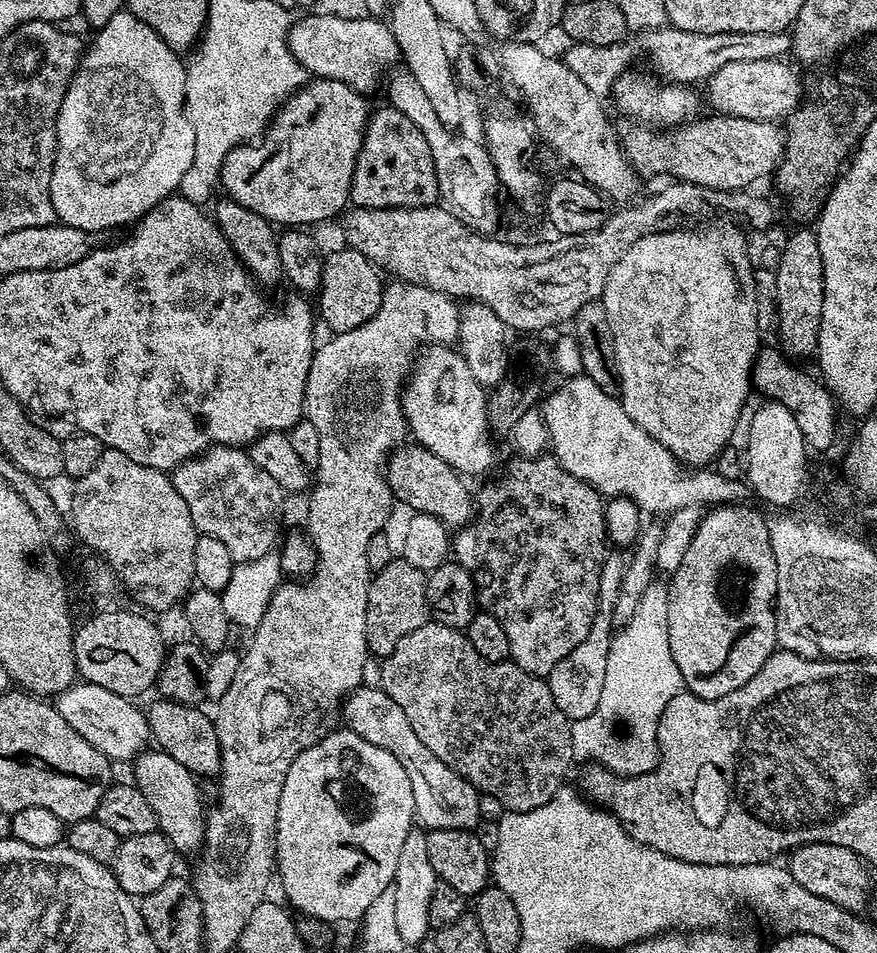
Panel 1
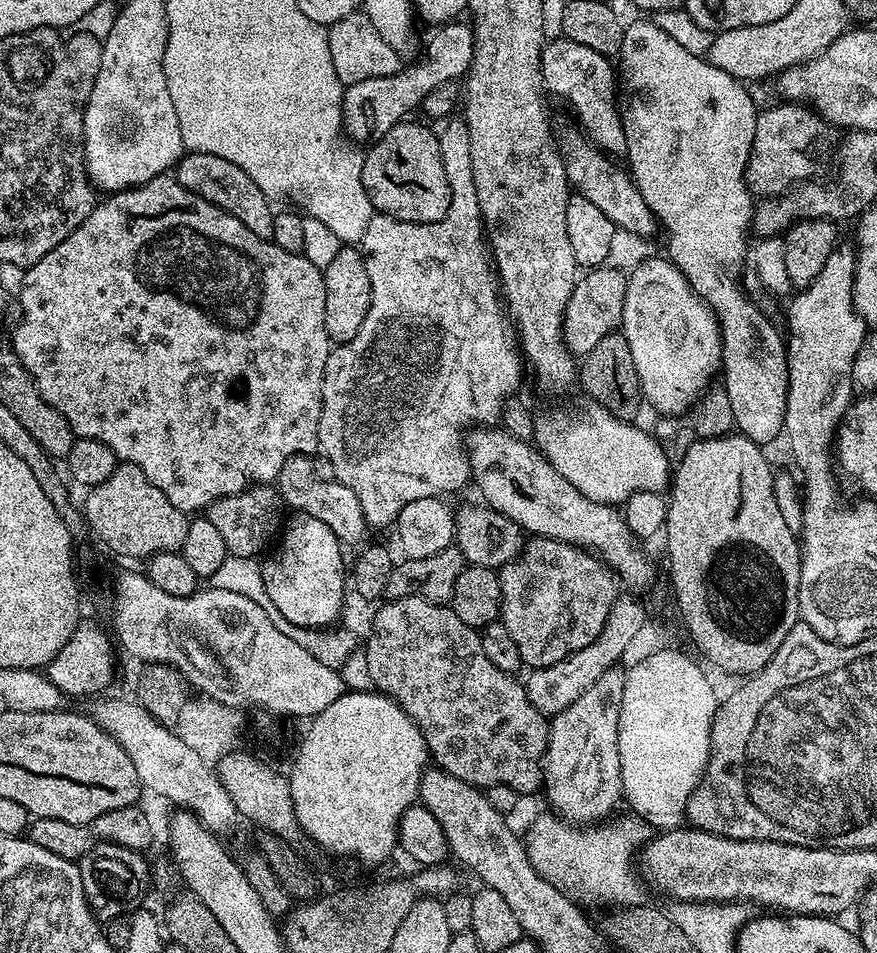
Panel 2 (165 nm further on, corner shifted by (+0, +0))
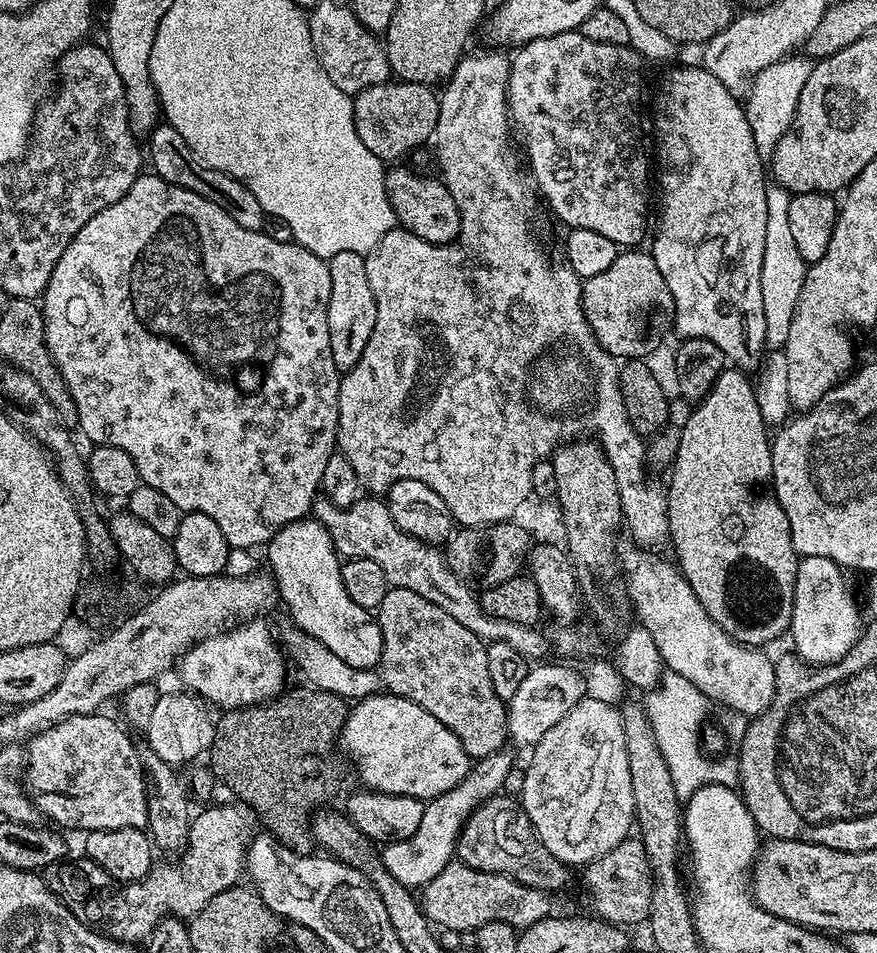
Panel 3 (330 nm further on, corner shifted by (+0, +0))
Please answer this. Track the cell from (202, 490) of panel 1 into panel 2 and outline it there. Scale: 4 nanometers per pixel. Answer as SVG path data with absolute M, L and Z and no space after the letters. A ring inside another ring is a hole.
M257 484L245 488L236 496L227 496L211 504L206 509L206 519L214 522L214 527L221 532L229 557L250 560L259 557L259 552L272 539L277 539L282 528L280 515L283 512L286 512L286 505L280 499L279 491L267 484Z

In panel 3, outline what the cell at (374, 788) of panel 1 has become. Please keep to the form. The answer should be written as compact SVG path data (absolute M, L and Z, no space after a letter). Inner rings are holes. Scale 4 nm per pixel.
M379 690L351 705L338 744L360 771L367 789L413 796L429 801L450 790L468 773L470 758L456 735L430 710L422 710L418 702L407 700L387 690Z

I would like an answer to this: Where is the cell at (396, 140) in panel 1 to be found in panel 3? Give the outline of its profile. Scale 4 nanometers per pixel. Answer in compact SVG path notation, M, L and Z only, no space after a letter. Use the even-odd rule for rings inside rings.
M396 166L393 168L396 168L387 173L385 175L384 181L386 182L386 190L388 191L388 201L390 202L390 206L394 210L394 214L396 215L397 221L404 227L404 229L407 232L413 232L418 238L422 238L426 242L430 242L431 244L450 244L453 240L456 239L457 234L460 233L460 211L458 210L458 206L454 202L454 198L452 197L452 190L451 188L448 188L444 182L443 179L437 178L436 180L432 176L423 176L420 172L411 172L408 168L400 168L404 166Z

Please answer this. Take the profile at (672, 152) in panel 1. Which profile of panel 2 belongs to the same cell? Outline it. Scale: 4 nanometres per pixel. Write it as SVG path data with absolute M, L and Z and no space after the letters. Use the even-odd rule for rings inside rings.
M780 102L777 108L768 106L756 117L754 126L754 146L748 155L748 165L744 179L748 188L756 198L779 198L789 190L811 181L824 168L824 163L834 156L834 129L827 120L823 120L811 107L795 102Z

